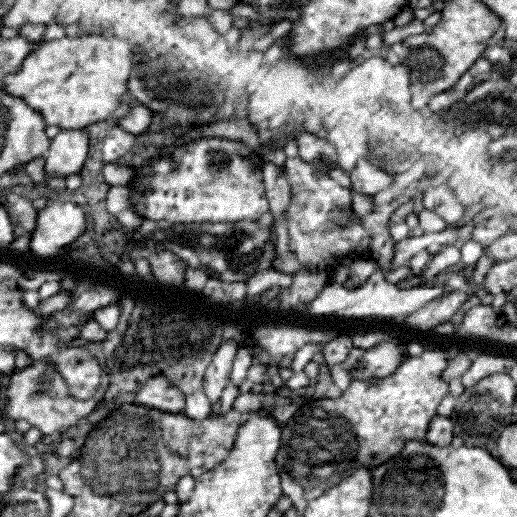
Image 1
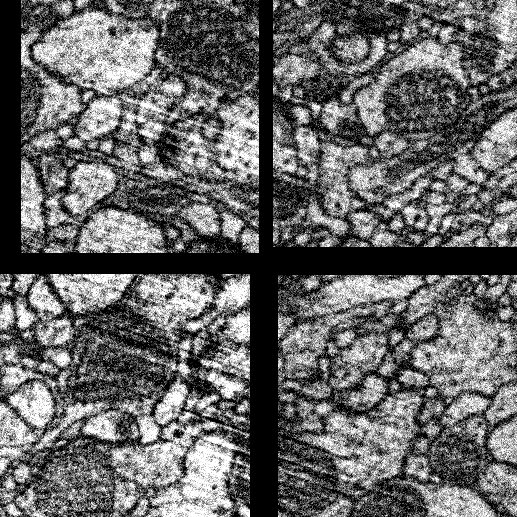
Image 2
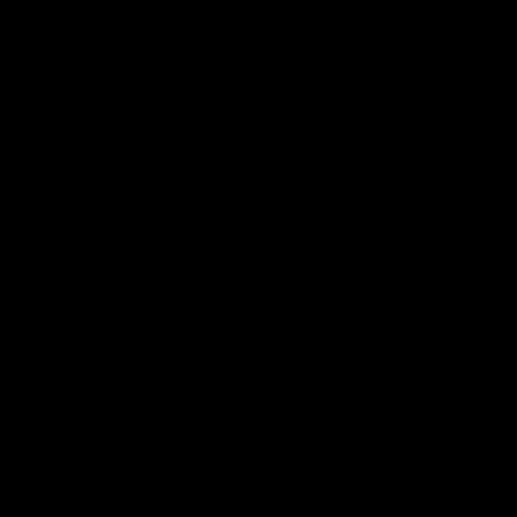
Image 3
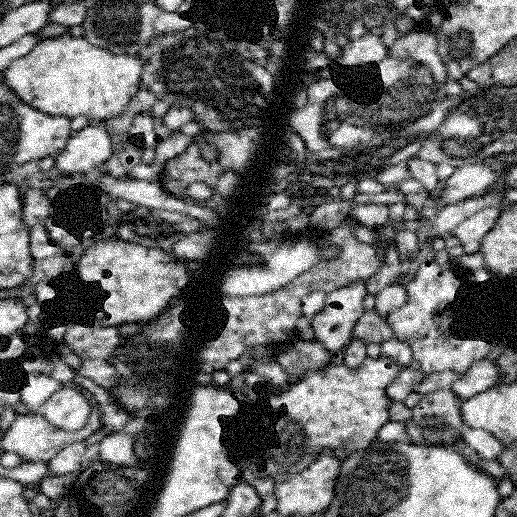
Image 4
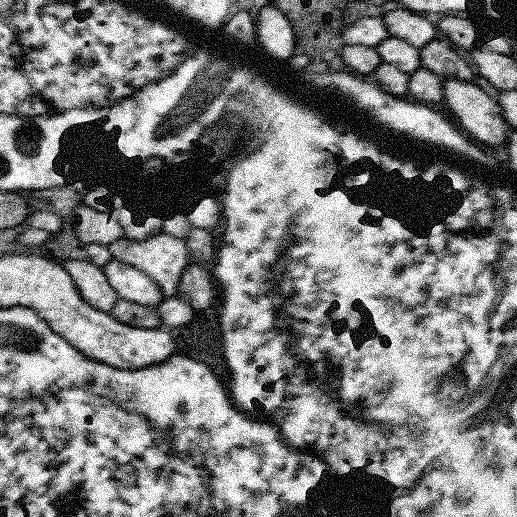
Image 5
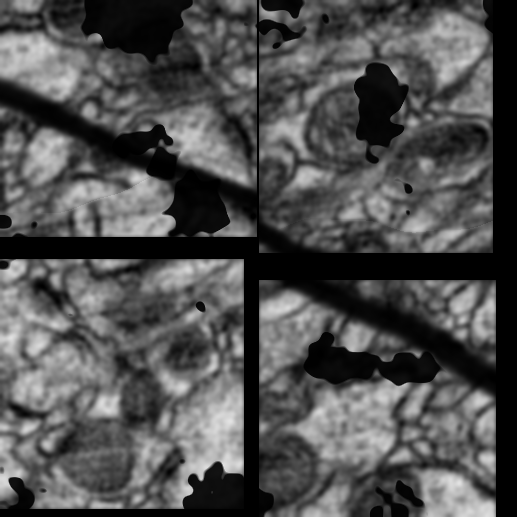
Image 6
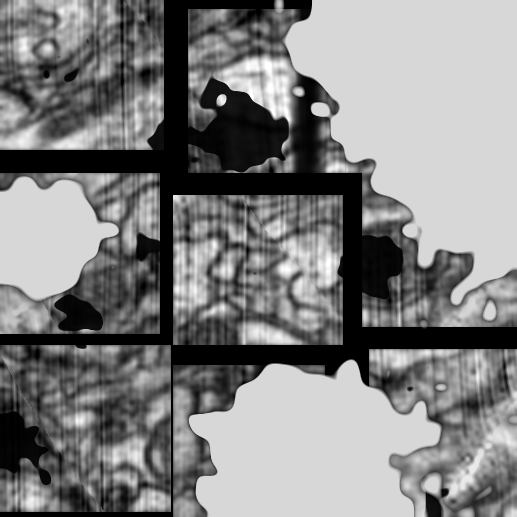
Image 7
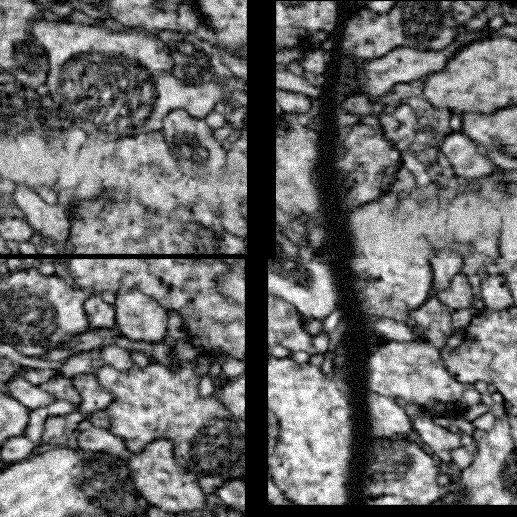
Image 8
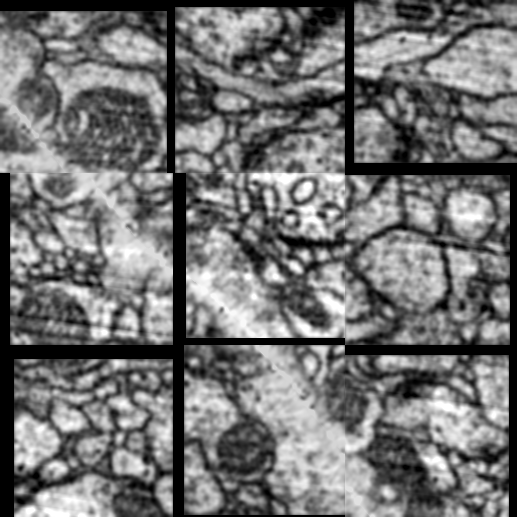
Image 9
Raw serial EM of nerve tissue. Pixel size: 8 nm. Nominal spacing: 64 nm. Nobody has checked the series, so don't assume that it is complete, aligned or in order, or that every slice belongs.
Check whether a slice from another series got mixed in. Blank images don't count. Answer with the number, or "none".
5

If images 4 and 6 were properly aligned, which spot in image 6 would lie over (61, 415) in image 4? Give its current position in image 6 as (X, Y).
(58, 366)

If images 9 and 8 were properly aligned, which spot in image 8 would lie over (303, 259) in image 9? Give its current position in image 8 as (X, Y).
(312, 241)

